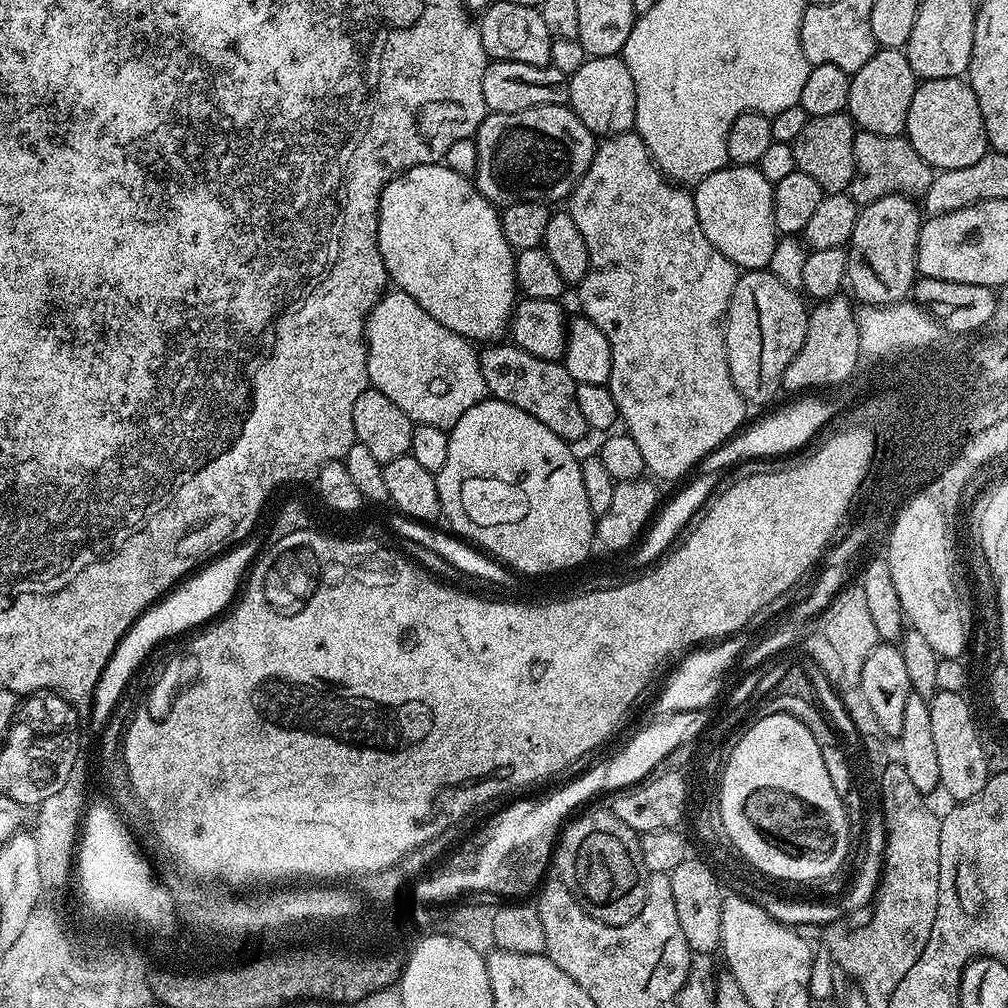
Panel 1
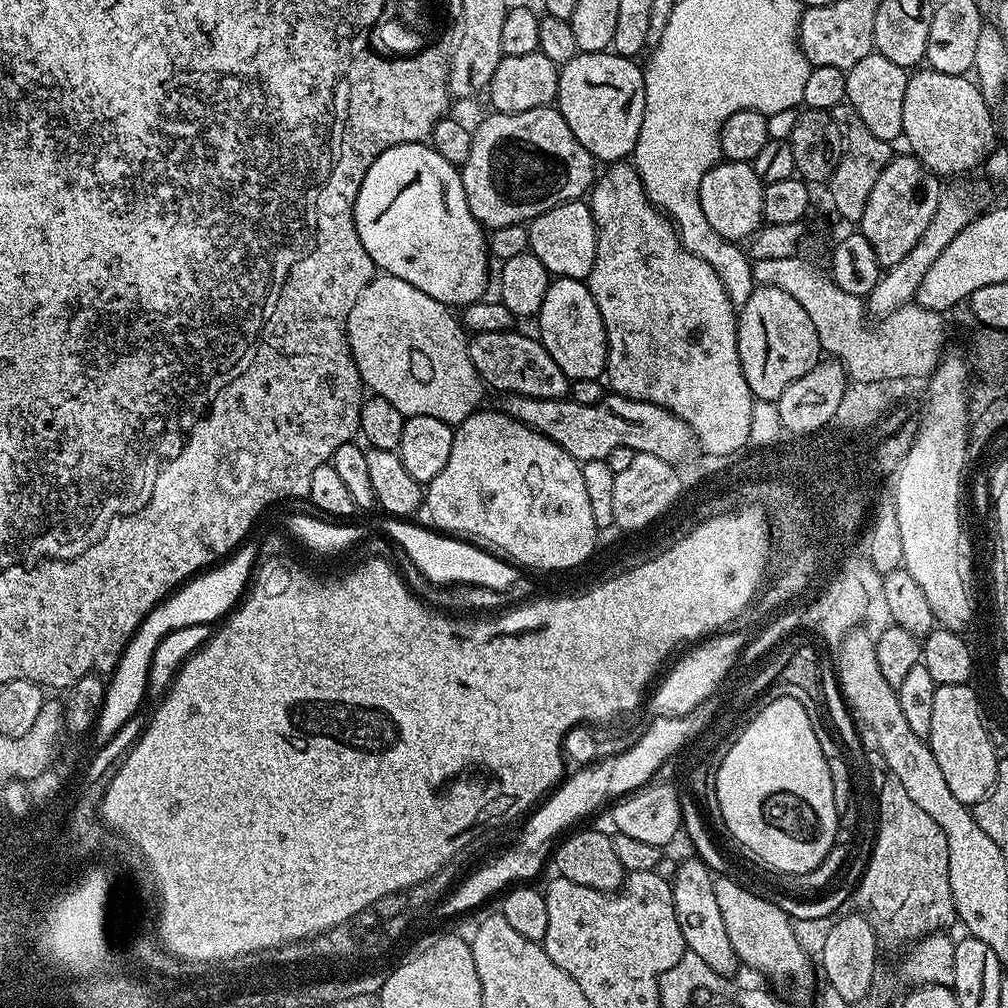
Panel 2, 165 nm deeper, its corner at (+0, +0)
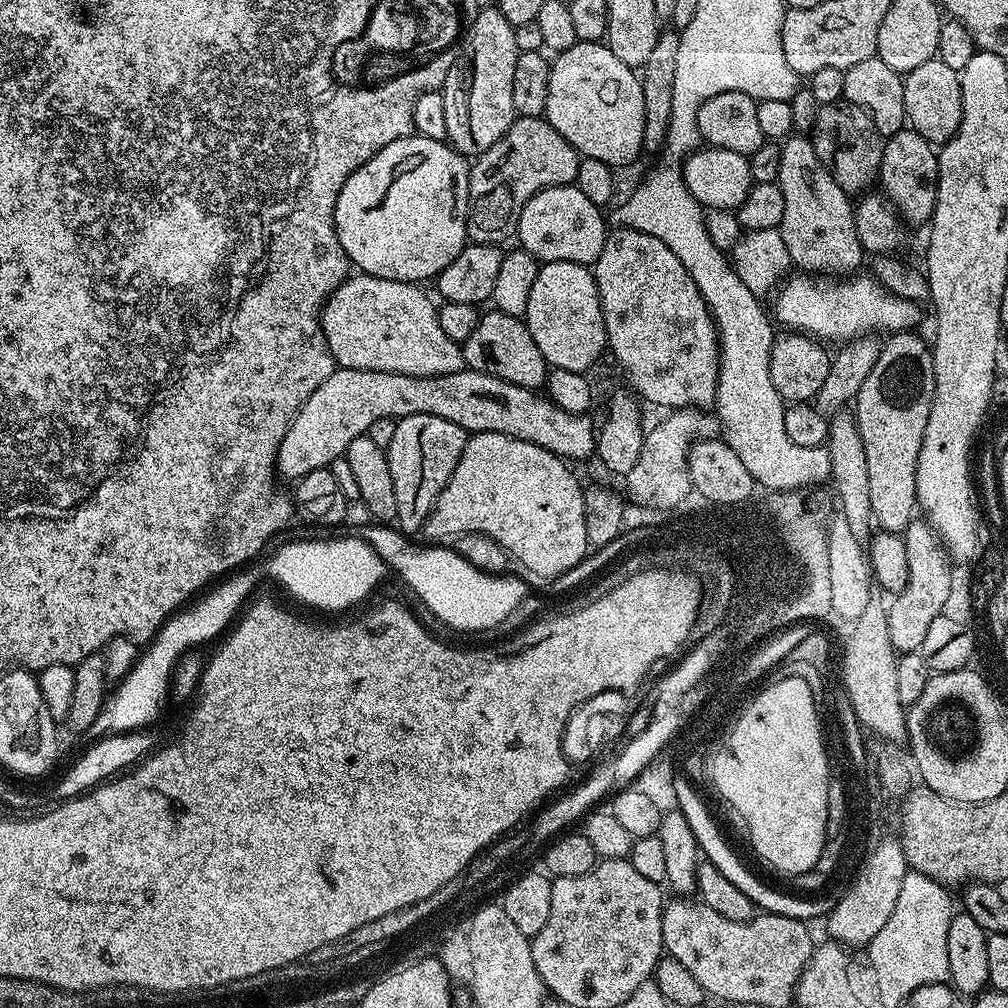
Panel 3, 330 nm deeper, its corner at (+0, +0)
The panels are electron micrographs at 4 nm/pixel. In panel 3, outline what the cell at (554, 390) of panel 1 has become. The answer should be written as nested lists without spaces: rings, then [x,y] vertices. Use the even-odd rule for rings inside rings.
[[[489,310],[488,313],[485,311],[474,334],[466,338],[462,347],[465,365],[471,371],[514,382],[514,386],[526,386],[533,390],[545,387],[550,365],[542,358],[542,350],[538,350],[534,338],[530,338],[530,330],[519,316],[502,314],[495,310]]]

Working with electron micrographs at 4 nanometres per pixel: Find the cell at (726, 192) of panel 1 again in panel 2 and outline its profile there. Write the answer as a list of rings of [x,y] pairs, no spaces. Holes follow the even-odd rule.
[[[729,160],[714,165],[702,178],[700,201],[702,211],[710,226],[722,234],[724,240],[747,241],[764,224],[762,214],[762,194],[765,184],[754,174],[751,163],[743,160]]]

